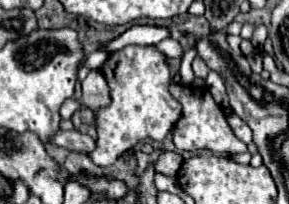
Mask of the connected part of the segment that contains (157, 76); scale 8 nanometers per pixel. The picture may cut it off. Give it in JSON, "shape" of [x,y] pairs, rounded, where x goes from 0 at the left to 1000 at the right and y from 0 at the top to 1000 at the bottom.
{"shape":[[[436,225],[367,284],[346,353],[381,431],[381,510],[325,539],[339,716],[304,755],[325,804],[388,814],[429,735],[512,676],[554,696],[602,627],[630,569],[630,520],[581,461],[588,333],[574,294],[581,275],[540,225]]]}

